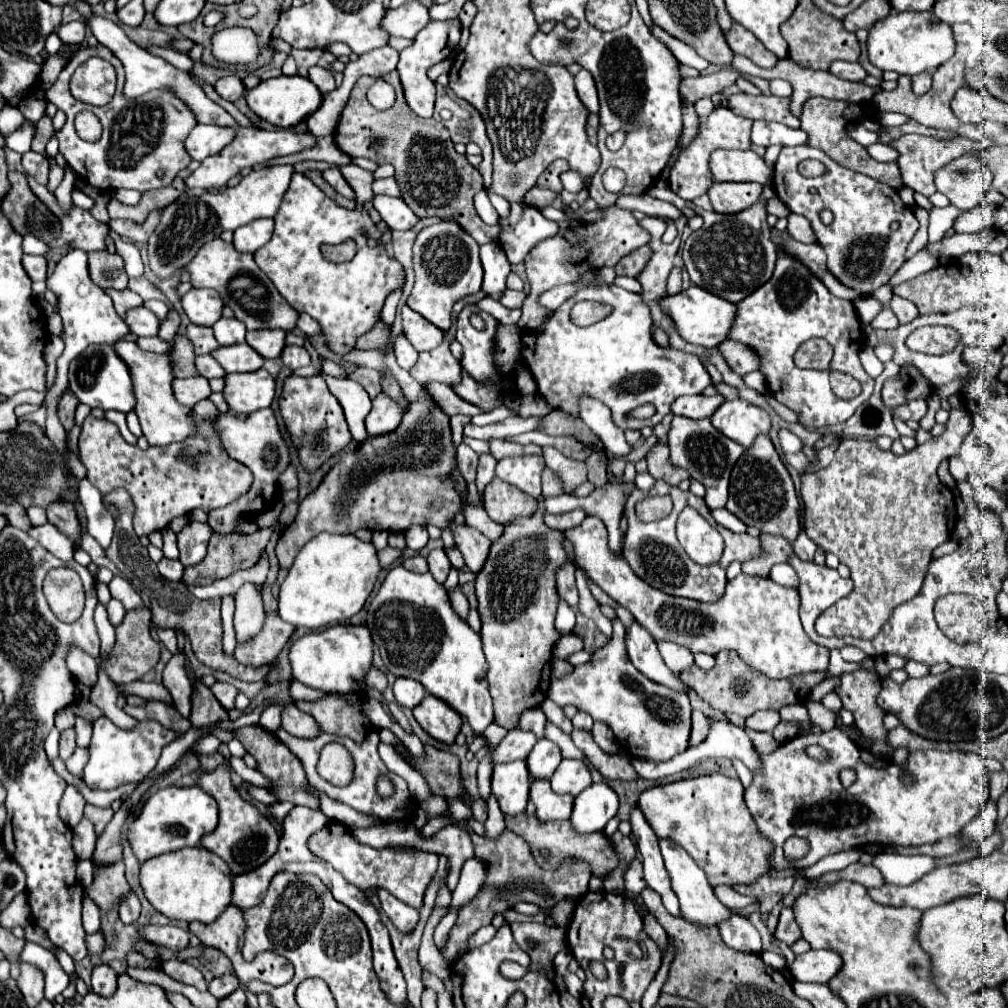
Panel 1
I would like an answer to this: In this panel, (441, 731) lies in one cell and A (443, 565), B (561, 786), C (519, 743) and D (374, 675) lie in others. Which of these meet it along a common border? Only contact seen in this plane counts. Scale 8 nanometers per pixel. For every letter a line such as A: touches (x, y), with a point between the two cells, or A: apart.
A: apart
B: apart
C: apart
D: apart

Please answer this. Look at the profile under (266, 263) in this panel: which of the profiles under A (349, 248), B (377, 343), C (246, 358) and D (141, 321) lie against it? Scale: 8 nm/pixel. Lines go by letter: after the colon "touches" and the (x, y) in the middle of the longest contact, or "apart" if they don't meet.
A: touches (335, 244)
B: touches (366, 332)
C: apart
D: apart

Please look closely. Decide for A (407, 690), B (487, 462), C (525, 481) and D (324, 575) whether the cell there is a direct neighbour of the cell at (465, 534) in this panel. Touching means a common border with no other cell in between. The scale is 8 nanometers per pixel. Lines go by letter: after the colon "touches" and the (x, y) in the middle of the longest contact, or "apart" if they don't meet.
A: apart
B: apart
C: apart
D: apart

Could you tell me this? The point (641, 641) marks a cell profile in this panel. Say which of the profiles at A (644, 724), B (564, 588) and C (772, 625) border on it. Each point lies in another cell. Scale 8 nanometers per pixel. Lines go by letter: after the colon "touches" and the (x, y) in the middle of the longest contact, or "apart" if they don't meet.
A: touches (643, 673)
B: apart
C: touches (646, 629)

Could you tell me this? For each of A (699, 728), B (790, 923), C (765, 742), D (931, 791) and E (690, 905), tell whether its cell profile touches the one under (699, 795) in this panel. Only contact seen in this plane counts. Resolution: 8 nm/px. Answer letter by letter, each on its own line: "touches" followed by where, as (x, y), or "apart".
A: apart
B: apart
C: apart
D: touches (757, 828)
E: touches (691, 857)

